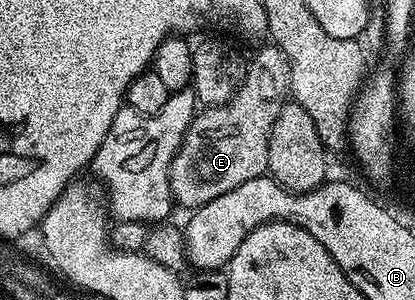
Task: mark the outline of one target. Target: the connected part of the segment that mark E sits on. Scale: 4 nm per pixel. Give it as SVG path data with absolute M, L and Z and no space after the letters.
M277 46L270 47L250 57L247 76L228 104L204 107L189 126L171 163L171 194L176 205L184 204L187 210L200 208L205 202L241 186L241 182L249 182L249 178L257 178L267 172L269 134L277 114L281 114L283 105L288 103L291 86L285 54Z

